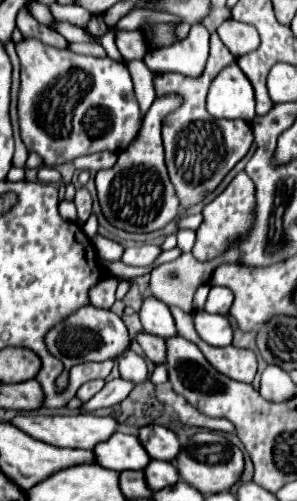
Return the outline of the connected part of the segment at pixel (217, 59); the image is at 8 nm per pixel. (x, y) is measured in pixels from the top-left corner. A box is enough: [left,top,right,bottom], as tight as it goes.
[154,32,254,210]

